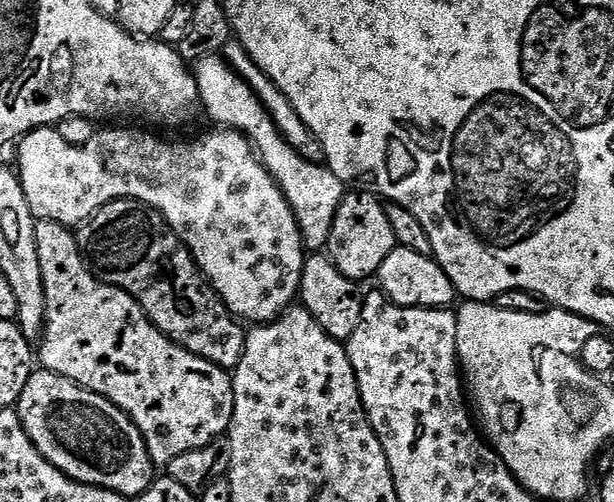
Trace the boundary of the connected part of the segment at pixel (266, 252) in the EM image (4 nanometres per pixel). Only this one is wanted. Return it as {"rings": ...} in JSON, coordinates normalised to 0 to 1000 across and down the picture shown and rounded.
{"rings":[[[349,253],[344,259],[344,265],[329,265],[324,273],[306,275],[305,281],[262,281],[254,267],[243,265],[238,257],[161,255],[150,269],[150,277],[143,277],[143,285],[112,289],[104,285],[104,277],[98,277],[93,255],[54,257],[28,283],[29,329],[26,327],[26,343],[36,363],[36,378],[42,390],[46,412],[55,434],[65,440],[90,440],[93,448],[127,452],[145,440],[160,416],[168,416],[171,408],[184,400],[217,396],[233,400],[236,408],[244,408],[249,416],[264,424],[264,432],[277,446],[285,468],[303,486],[306,500],[316,510],[316,522],[326,532],[326,540],[336,550],[342,570],[358,588],[362,602],[375,614],[383,631],[401,643],[406,643],[406,639],[414,639],[407,643],[446,639],[456,625],[464,624],[467,616],[480,606],[502,498],[498,486],[492,482],[492,462],[469,396],[463,396],[453,367],[446,363],[440,343],[427,331],[427,321],[414,303],[414,295],[407,291],[407,281],[396,265],[386,265],[383,257]]]}

